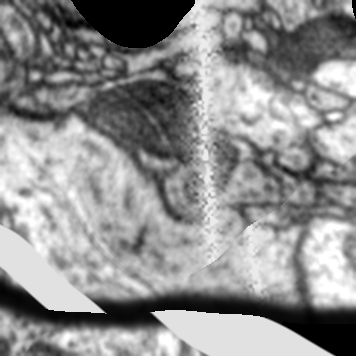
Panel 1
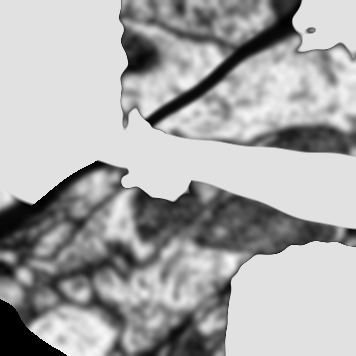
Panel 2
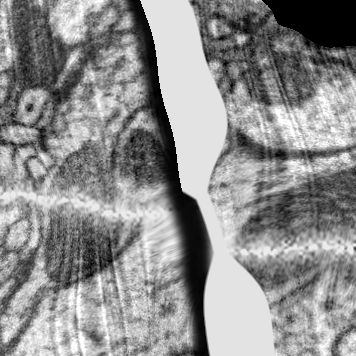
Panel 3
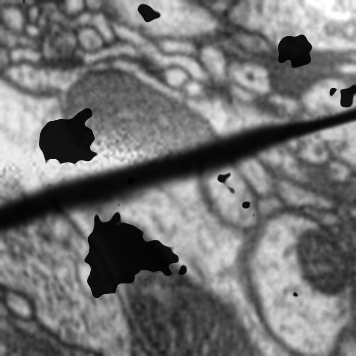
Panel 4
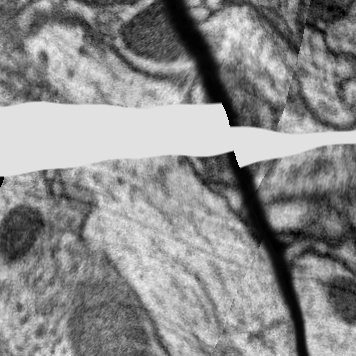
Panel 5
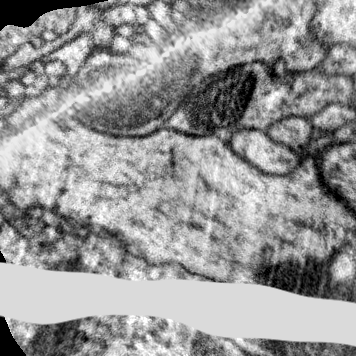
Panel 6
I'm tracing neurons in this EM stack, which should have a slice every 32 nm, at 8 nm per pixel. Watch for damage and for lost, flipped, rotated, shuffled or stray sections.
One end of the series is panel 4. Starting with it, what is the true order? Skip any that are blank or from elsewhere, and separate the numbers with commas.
4, 3, 2, 1, 6, 5

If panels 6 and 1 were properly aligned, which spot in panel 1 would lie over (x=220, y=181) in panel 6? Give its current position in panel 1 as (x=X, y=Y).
(x=184, y=269)

